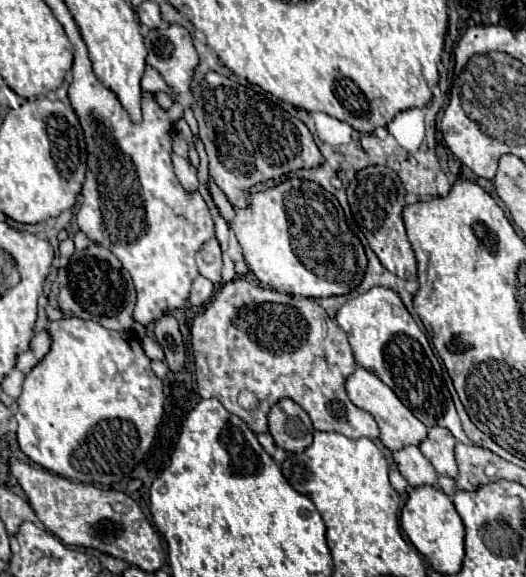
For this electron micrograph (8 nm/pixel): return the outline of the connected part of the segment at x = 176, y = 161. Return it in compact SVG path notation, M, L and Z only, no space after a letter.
M173 154L173 166L175 166L175 174L177 174L179 182L185 186L185 190L189 190L189 192L197 190L197 186L199 186L197 168L189 160L185 160L177 154Z

